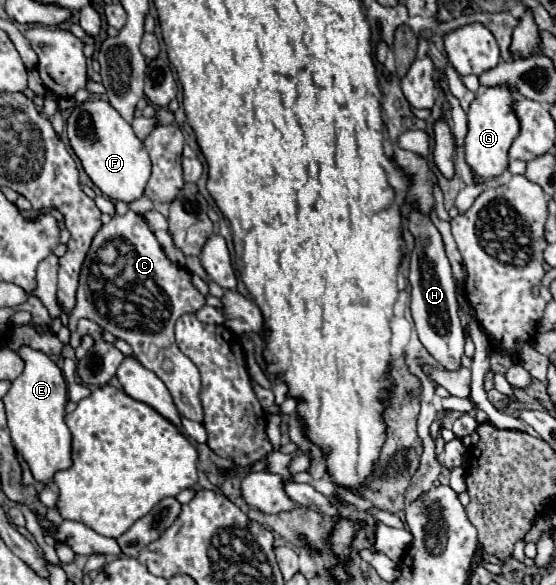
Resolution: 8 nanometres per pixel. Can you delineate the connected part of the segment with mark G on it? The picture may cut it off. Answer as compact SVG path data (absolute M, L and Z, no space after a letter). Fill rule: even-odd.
M488 87L470 103L464 155L466 155L466 163L474 173L476 183L498 179L508 169L508 149L520 131L518 119L512 111L512 99L514 97L506 87Z

